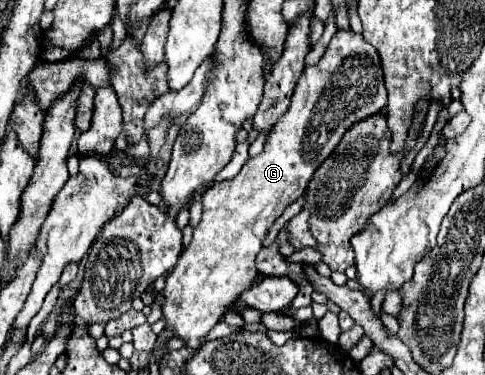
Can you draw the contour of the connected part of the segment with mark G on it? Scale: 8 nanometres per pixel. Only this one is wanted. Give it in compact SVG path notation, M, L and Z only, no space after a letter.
M340 29L320 61L306 65L290 109L272 127L262 153L248 159L234 179L220 181L202 195L202 219L162 289L166 329L180 337L184 347L198 351L212 327L234 307L240 293L258 281L254 261L264 237L284 209L304 193L308 177L332 153L344 129L372 113L380 113L384 105L386 87L378 51L352 29Z

